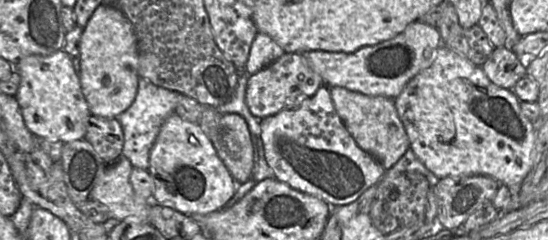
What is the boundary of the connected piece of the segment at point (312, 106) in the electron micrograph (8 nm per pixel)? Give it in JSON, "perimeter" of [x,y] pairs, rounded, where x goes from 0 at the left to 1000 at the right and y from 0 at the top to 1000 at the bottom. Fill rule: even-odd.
{"perimeter":[[[597,358],[584,363],[571,400],[553,417],[538,454],[515,458],[476,496],[474,529],[484,663],[500,717],[500,742],[593,838],[604,863],[646,842],[673,779],[684,771],[704,717],[699,688],[662,629],[637,558],[611,458],[602,367]]]}

